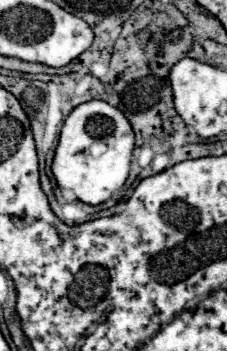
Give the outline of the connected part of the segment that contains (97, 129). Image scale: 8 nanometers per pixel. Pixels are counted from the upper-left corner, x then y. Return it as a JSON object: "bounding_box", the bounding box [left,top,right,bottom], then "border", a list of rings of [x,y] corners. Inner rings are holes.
{"bounding_box":[52,100,134,206],"border":[[[90,100],[76,106],[64,120],[56,154],[52,160],[52,174],[62,190],[72,190],[84,204],[98,206],[118,192],[130,170],[130,156],[134,148],[134,132],[124,114],[102,100]]]}

